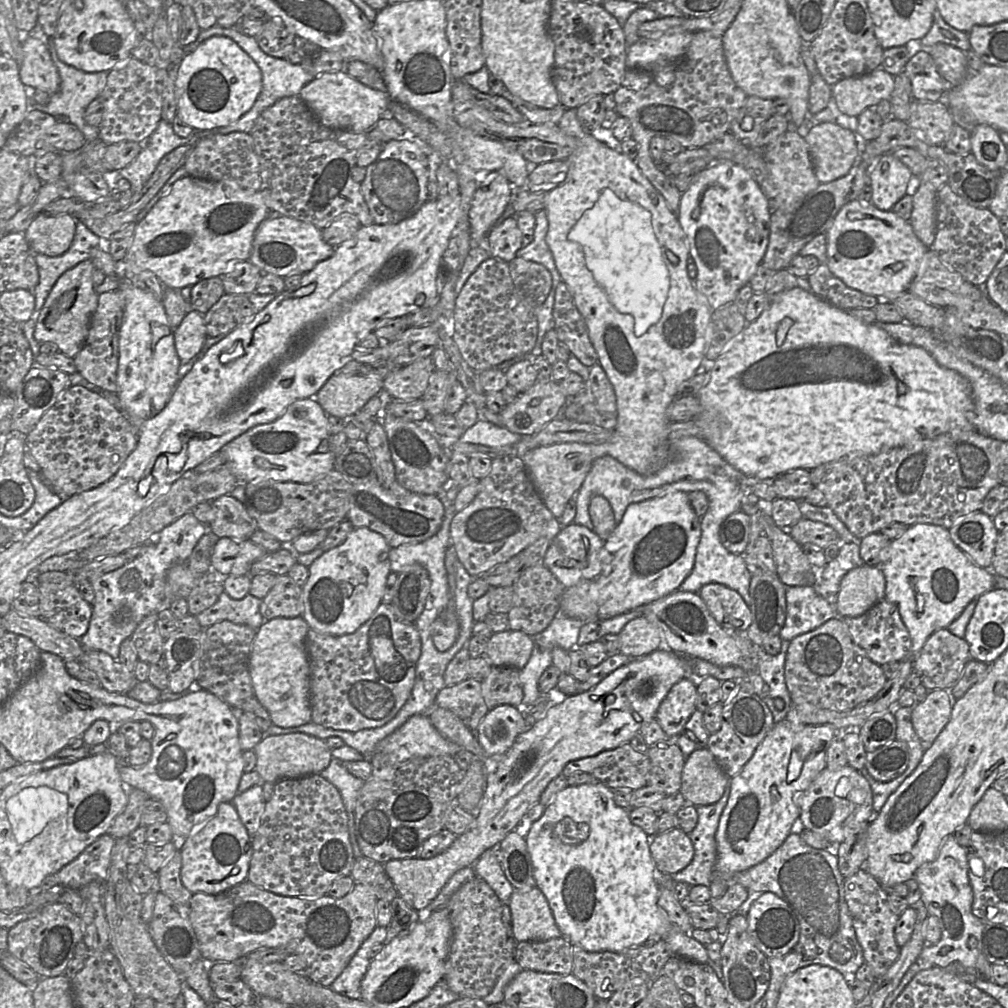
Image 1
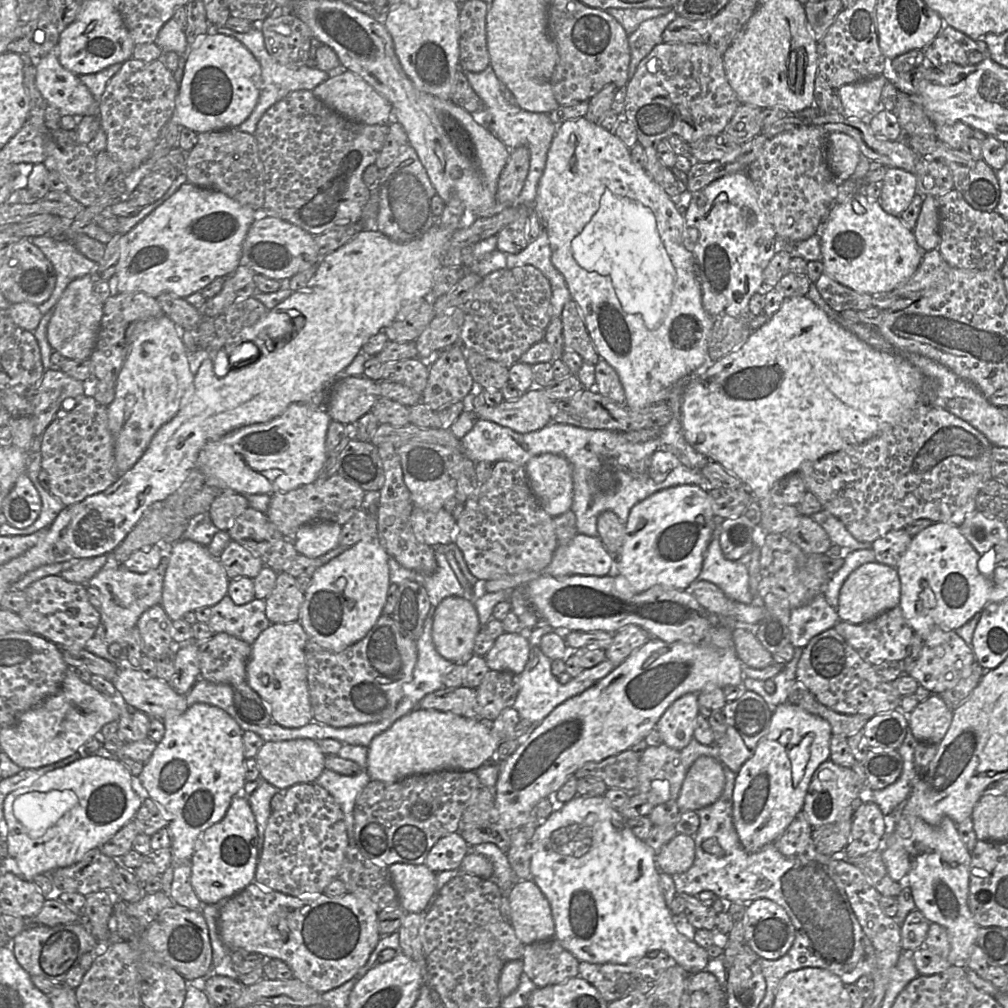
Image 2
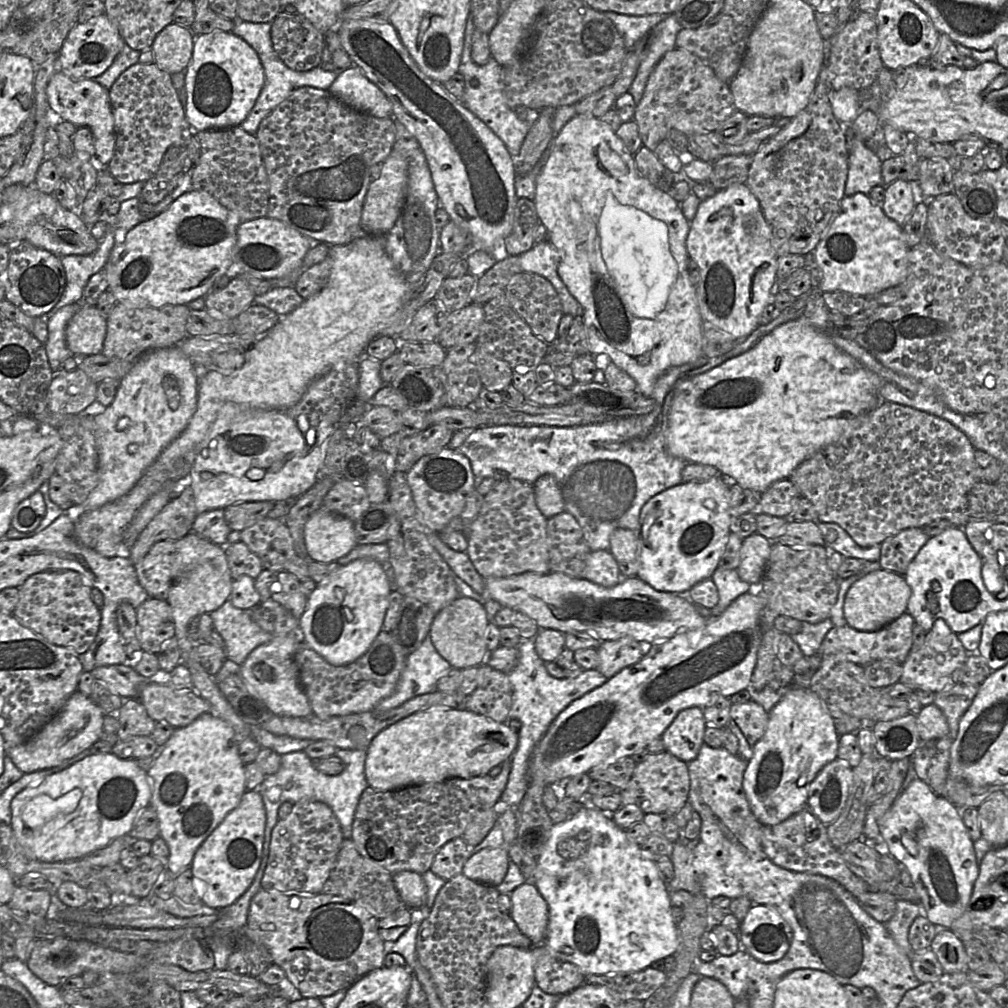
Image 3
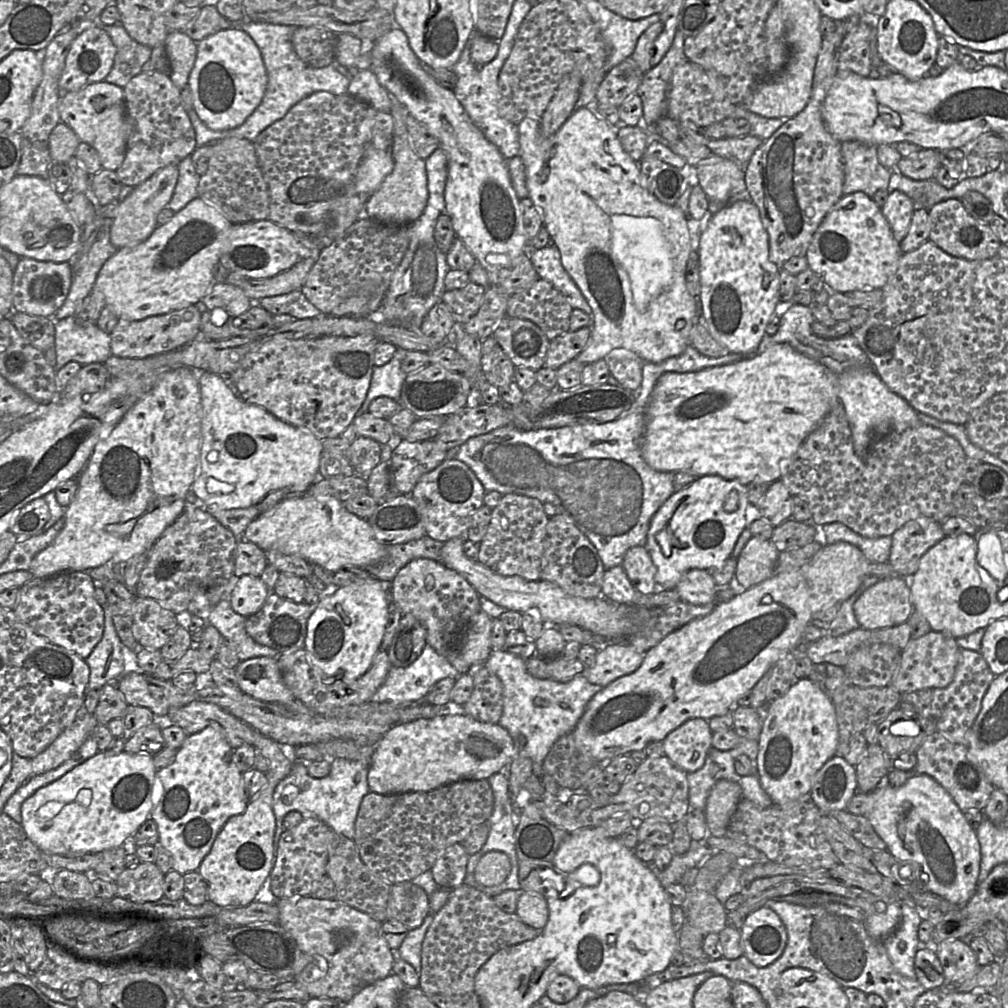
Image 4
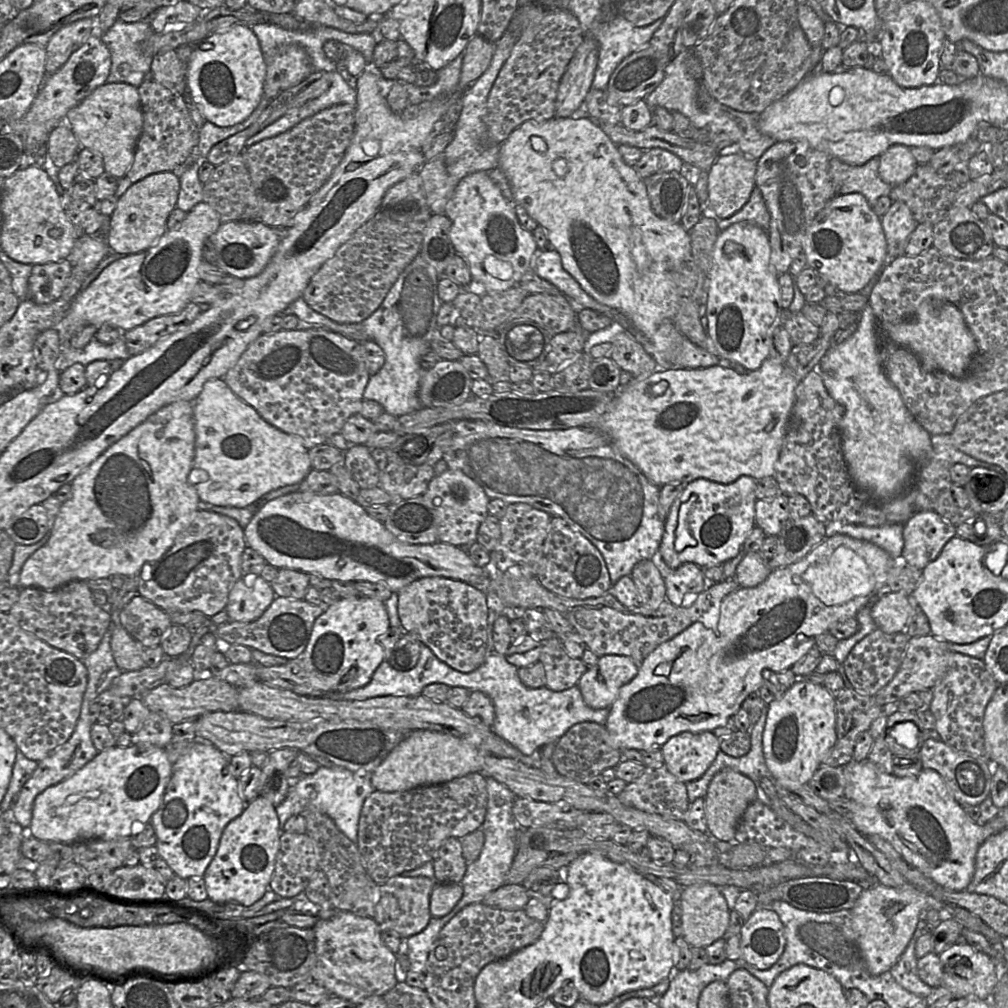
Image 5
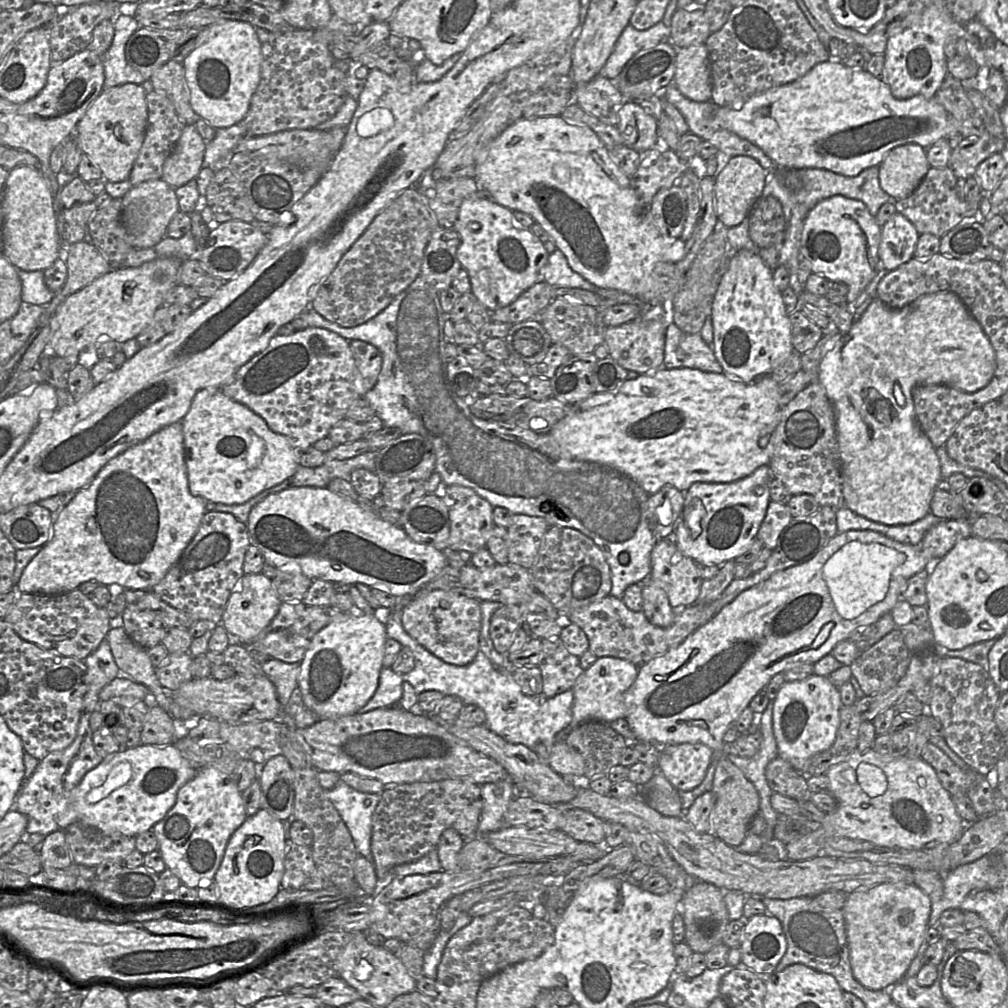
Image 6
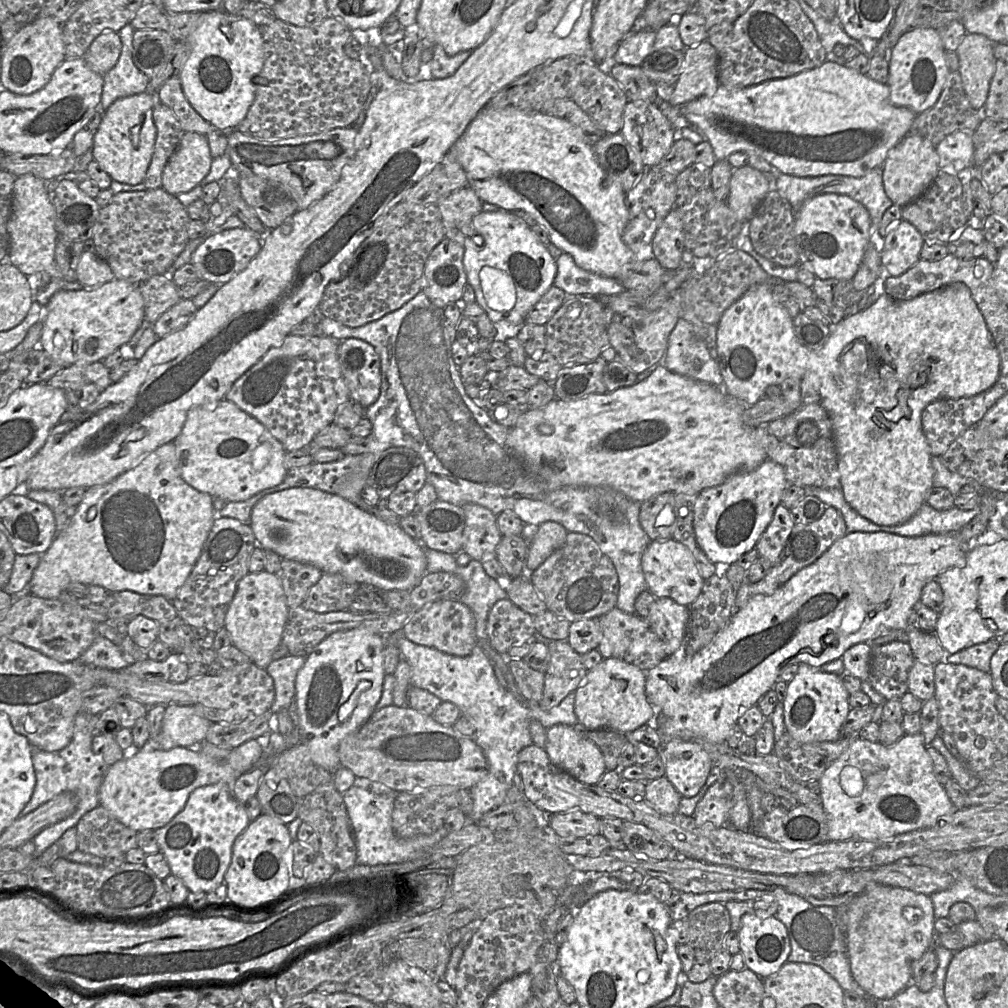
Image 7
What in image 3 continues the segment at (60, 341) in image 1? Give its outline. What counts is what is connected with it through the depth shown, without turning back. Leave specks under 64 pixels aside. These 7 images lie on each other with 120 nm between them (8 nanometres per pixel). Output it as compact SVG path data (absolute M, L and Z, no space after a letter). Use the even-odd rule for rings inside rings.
M80 303L80 309L66 327L66 344L75 357L102 352L107 322L96 306Z

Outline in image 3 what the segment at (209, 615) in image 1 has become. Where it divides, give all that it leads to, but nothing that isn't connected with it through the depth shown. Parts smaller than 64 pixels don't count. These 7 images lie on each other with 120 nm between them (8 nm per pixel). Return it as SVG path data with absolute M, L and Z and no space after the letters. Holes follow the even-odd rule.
M228 599L217 610L209 613L214 629L225 641L227 659L238 665L242 665L256 647L274 638L253 621L251 611L236 608Z

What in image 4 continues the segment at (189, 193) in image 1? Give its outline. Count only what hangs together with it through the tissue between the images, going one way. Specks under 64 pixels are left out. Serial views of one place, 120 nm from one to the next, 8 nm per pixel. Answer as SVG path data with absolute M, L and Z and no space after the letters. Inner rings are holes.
M198 196L175 213L169 222L158 225L146 241L118 249L103 265L94 289L104 294L106 305L119 318L127 320L142 320L195 305L214 283L213 269L226 251L232 225L219 209Z

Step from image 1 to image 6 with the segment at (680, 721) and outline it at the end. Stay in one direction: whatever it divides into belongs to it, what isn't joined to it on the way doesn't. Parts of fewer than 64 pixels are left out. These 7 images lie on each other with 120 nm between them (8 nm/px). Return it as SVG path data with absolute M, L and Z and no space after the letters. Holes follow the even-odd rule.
M702 743L669 744L659 747L658 771L680 793L690 791L704 780L714 751Z

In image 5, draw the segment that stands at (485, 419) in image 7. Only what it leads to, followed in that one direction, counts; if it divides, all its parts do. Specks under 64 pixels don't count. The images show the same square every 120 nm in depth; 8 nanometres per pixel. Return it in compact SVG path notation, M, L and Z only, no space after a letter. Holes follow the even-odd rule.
M421 254L401 272L382 304L360 323L338 323L313 310L303 297L293 301L281 315L295 315L302 327L320 327L338 334L352 335L363 331L367 340L377 343L385 354L385 363L378 373L370 376L363 400L374 400L384 411L397 418L422 408L418 398L419 384L424 369L420 366L423 355L432 351L431 342L440 336L437 314L442 305L438 294L440 275ZM459 420L442 459L448 469L460 470L479 484L489 499L501 499L507 505L525 503L562 518L601 552L612 584L622 576L630 576L637 562L652 559L658 552L667 517L659 504L661 486L650 482L599 430L591 427L530 430L482 420Z

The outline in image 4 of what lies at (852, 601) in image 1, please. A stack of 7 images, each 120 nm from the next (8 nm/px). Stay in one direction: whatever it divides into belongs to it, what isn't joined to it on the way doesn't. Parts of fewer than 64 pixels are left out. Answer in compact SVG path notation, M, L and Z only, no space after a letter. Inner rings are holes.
M894 577L867 588L853 605L861 628L876 630L907 622L913 613L909 578Z

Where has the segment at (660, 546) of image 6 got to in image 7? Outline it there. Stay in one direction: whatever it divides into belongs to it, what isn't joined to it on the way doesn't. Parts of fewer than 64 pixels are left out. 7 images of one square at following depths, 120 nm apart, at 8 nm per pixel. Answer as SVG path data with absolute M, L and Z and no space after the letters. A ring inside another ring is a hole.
M673 538L650 541L641 557L641 565L647 590L655 598L670 598L683 606L695 601L705 582L689 549Z

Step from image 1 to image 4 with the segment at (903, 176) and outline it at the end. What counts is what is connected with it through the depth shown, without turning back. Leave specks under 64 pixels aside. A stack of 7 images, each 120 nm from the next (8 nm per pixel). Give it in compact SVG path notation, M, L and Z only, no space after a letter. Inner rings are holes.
M899 190L889 192L881 211L888 221L894 238L900 243L906 236L913 213L916 209L914 201Z

